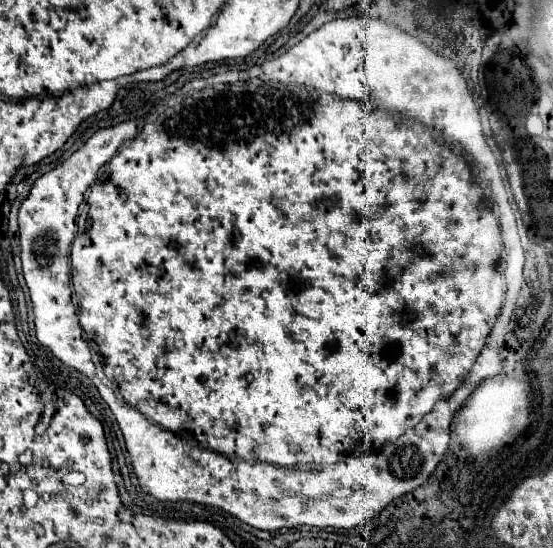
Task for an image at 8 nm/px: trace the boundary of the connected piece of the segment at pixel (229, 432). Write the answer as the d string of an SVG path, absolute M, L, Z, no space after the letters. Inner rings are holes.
M351 16L351 18L337 18L337 20L333 20L333 22L327 22L327 24L325 24L325 26L321 26L321 28L319 28L319 30L315 30L315 32L313 32L313 34L309 34L309 36L307 36L307 38L305 38L305 40L303 40L303 42L299 42L299 44L295 44L295 46L293 46L293 48L289 48L289 50L287 50L287 52L285 52L285 54L283 54L283 56L279 56L279 58L277 58L277 60L271 60L271 62L265 62L265 64L261 64L261 65L254 65L254 66L252 66L252 67L250 67L250 68L249 68L249 69L247 69L247 70L243 70L243 71L241 71L241 72L235 72L235 71L234 71L234 70L227 70L227 71L225 71L225 72L222 72L222 73L218 73L218 74L215 74L215 75L212 75L212 76L210 76L210 77L208 77L208 78L207 78L207 79L206 79L206 78L196 78L196 79L194 79L194 80L191 80L191 81L189 81L189 82L187 82L187 84L185 84L185 90L183 90L183 88L181 88L181 90L177 90L177 92L175 92L175 94L173 94L173 96L169 96L169 100L167 100L167 104L163 104L163 106L155 106L155 108L153 108L153 110L151 110L151 112L149 112L149 114L147 114L147 118L145 118L145 124L143 124L143 128L141 128L141 130L139 130L139 132L137 132L137 124L135 124L135 120L127 120L127 122L121 122L121 124L117 124L117 126L111 126L111 128L101 128L101 130L97 130L97 132L95 132L95 134L93 134L93 136L91 136L91 138L89 138L89 140L87 140L87 142L85 142L85 144L83 144L83 146L81 146L81 148L79 148L79 150L77 150L77 152L75 152L75 154L71 154L71 156L69 156L69 158L67 158L67 160L65 160L65 162L63 162L63 164L61 164L61 166L57 166L57 168L55 168L55 170L49 170L49 172L47 172L47 174L43 174L43 176L41 176L41 178L37 178L37 182L35 182L35 184L33 184L33 188L31 188L31 192L29 192L29 196L27 196L27 198L25 198L25 200L23 200L23 204L21 204L21 208L19 208L19 238L21 238L21 250L23 250L23 252L21 252L21 262L23 262L23 276L25 276L25 282L27 282L27 288L29 288L29 296L31 296L31 302L33 302L33 312L35 312L35 328L37 328L37 340L39 340L39 342L41 342L41 346L45 346L45 348L47 348L47 350L49 350L49 352L51 352L51 354L53 354L53 356L57 356L57 358L59 358L59 360L61 360L61 362L63 362L63 364L67 364L67 366L69 366L69 368L75 368L75 370L79 370L79 372L81 372L81 374L85 374L85 376L87 376L87 378L89 378L89 380L91 380L91 382L93 382L93 384L95 384L95 386L97 386L97 390L99 390L99 394L101 394L101 398L103 398L103 400L105 400L105 402L107 402L107 406L109 406L109 408L111 408L111 410L113 410L113 414L115 414L115 418L117 418L117 424L119 424L119 426L121 426L121 432L123 432L123 436L125 436L125 444L127 444L127 450L129 450L129 456L131 456L131 464L133 464L133 470L135 470L135 476L137 476L137 480L139 480L139 486L141 486L141 490L143 490L143 492L145 492L145 494L147 494L147 496L153 496L153 498L157 498L157 500L161 500L161 502L195 502L195 504L205 504L205 506L213 506L213 508L221 508L221 510L225 510L225 512L227 512L227 514L233 514L233 516L235 516L235 518L239 518L239 520L243 520L243 522L245 522L245 524L249 524L249 526L253 526L253 528L257 528L257 530L269 530L269 532L273 532L273 530L279 530L279 528L295 528L295 526L301 526L301 524L307 524L307 526L319 526L319 528L327 528L327 526L331 526L331 528L344 528L344 529L347 529L347 530L348 530L348 529L350 529L350 528L354 528L354 527L356 527L356 526L357 526L357 525L359 525L359 524L363 524L363 523L365 523L365 522L366 522L366 521L367 521L367 520L369 520L369 518L373 518L373 516L375 516L375 514L377 514L377 512L381 512L381 510L383 510L383 508L385 508L385 506L387 506L387 504L391 504L391 502L393 502L393 500L395 500L395 498L401 498L401 496L405 496L405 494L409 494L409 492L413 492L413 490L415 490L415 488L419 488L419 486L421 486L421 484L423 484L423 482L425 482L425 480L427 480L427 478L429 478L429 476L431 476L431 474L433 474L433 470L435 470L435 466L437 466L437 464L439 464L439 462L441 462L441 458L443 458L443 454L445 454L445 452L447 452L447 444L449 444L449 432L451 432L451 428L449 428L449 426L451 426L451 416L453 416L453 412L455 412L455 410L457 410L457 408L461 408L461 406L463 406L463 402L465 402L465 400L467 400L467 398L469 398L469 396L471 396L471 392L473 392L473 390L475 390L475 386L479 386L479 384L481 384L481 382L483 382L483 380L485 380L485 378L489 378L489 376L495 376L495 374L499 374L499 372L501 372L501 360L499 360L499 352L497 352L497 346L485 346L485 342L487 342L487 336L489 336L489 332L491 332L491 328L493 328L493 324L495 324L495 320L497 320L497 316L499 316L499 310L501 310L501 306L503 306L503 294L501 294L501 290L497 290L497 288L491 288L491 278L493 278L493 274L495 274L495 270L497 270L497 264L499 264L499 258L501 258L501 250L503 250L503 240L501 240L501 230L503 230L503 238L505 238L505 250L507 250L507 270L505 270L505 276L507 276L507 282L523 282L523 278L521 278L521 270L523 270L523 250L521 250L521 246L519 246L519 238L517 238L517 226L515 226L515 218L501 218L501 228L499 228L499 216L497 216L497 212L495 212L495 210L493 210L493 206L491 206L491 204L487 204L487 202L485 202L485 198L483 198L483 190L481 190L481 186L479 186L479 184L477 184L477 182L475 182L475 176L473 176L473 172L471 172L471 168L469 168L469 164L467 164L467 160L465 160L465 156L463 156L463 150L461 150L461 146L453 146L453 144L447 144L447 142L445 142L445 140L443 140L443 136L441 136L441 134L439 134L439 132L435 132L435 130L433 130L433 128L435 128L435 130L441 130L441 132L443 132L443 136L445 136L445 138L447 138L447 140L455 140L455 142L459 142L459 144L461 144L461 146L463 146L463 150L467 150L467 152L471 152L471 154L473 154L473 156L475 156L475 160L479 160L479 162L481 162L481 164L483 164L483 162L495 162L495 160L493 160L493 154L491 154L491 150L489 150L489 148L487 148L487 144L485 144L485 138L483 138L483 132L481 132L481 118L479 118L479 112L477 112L477 106L475 106L475 100L473 100L473 96L471 96L471 92L469 92L469 88L467 88L467 82L465 82L465 78L463 78L463 76L461 76L461 72L459 72L459 70L457 70L457 66L455 66L455 62L453 62L453 60L449 60L449 58L443 58L443 56L439 56L439 54L435 54L435 52L433 52L433 50L431 50L431 48L427 48L427 46L425 46L425 44L423 44L423 42L421 42L421 40L419 40L419 38L415 38L415 36L411 36L411 34L407 34L407 32L403 32L403 30L399 30L399 28L397 28L397 26L391 26L391 24L387 24L387 22L383 22L383 20L373 20L373 18L359 18L359 16ZM127 140L131 140L131 144L127 144L127 146L125 146L125 148L121 148L121 150L119 150L119 146L121 146L121 144L123 144L123 142L127 142ZM83 198L85 198L85 204L83 204L83 212L81 212L81 224L83 224L83 226L81 226L81 230L79 230L79 234L77 234L77 236L75 236L75 232L76 232L76 229L77 229L77 227L76 227L76 222L75 222L75 220L76 220L76 218L77 218L77 210L79 210L79 204L81 204L81 202L83 202ZM71 240L73 240L73 248L71 248L71 266L73 266L73 288L75 288L75 306L77 306L77 310L79 310L79 322L81 322L81 324L79 324L79 322L77 322L77 310L75 310L75 306L73 306L73 302L71 302L71 270L69 270L69 246L71 246ZM91 354L92 354L92 358L93 358L93 359L97 359L97 360L98 360L98 359L99 359L99 360L100 360L100 362L96 362L96 364L100 364L100 365L96 365L96 369L97 369L97 372L98 372L98 373L99 373L99 375L98 375L98 376L99 376L99 377L100 377L100 379L101 379L101 380L102 380L102 382L101 382L101 380L99 380L99 378L97 378L97 374L95 374L95 364L93 364L93 362L91 362ZM441 398L447 398L447 400L443 400L443 406L445 406L445 408L441 408L441 410L437 410L437 412L433 412L433 414L429 414L429 412L431 412L431 410L433 410L433 406L435 406L435 402L437 402L437 400L441 400ZM221 454L225 454L225 456L229 456L229 458L237 458L237 460L259 460L259 462L253 462L253 464L251 464L251 462L233 462L233 460L229 460L229 458L225 458L225 456L221 456Z

